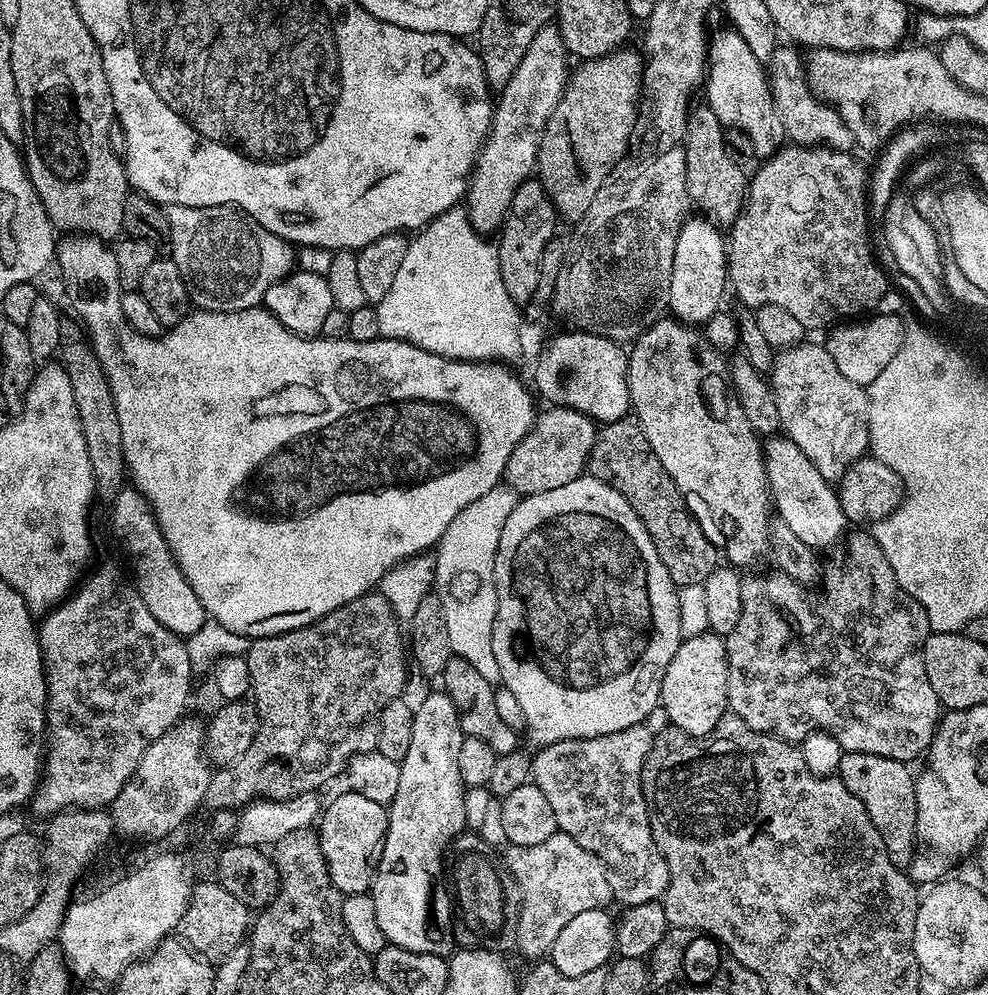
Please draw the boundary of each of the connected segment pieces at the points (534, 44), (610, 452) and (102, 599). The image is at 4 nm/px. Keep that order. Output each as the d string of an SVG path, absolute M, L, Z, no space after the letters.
M549 22L538 30L510 82L500 90L493 109L491 130L476 160L466 193L466 211L477 232L492 234L503 225L518 186L533 175L540 137L550 114L561 100L570 75L568 63L570 57L560 29Z
M635 419L610 420L597 431L596 441L588 455L586 472L595 480L606 482L614 490L618 490L618 494L622 494L622 498L630 502L642 526L646 526L646 534L650 534L654 542L654 550L658 550L662 558L662 566L666 566L670 578L676 585L703 584L706 578L710 578L710 574L718 567L716 548L712 545L711 538L704 533L703 526L692 517L691 510L684 505L687 504L686 497L680 493L670 474L666 474L666 470L662 468L662 462L654 458L654 450L650 450L650 442L646 442L646 434L642 434L640 425Z
M104 564L97 572L89 571L77 583L74 591L65 596L51 612L39 621L38 635L40 637L40 653L44 659L44 677L48 687L48 701L46 702L46 751L42 765L42 775L39 777L36 790L32 794L30 808L33 808L43 818L51 818L58 812L65 811L73 806L81 808L104 808L111 805L118 798L122 786L126 786L128 779L138 770L138 762L142 762L142 754L166 730L170 730L185 715L184 707L188 704L188 695L192 692L192 675L194 669L190 662L188 645L179 636L175 636L150 610L146 610L146 602L138 594L135 583L120 573L116 564Z

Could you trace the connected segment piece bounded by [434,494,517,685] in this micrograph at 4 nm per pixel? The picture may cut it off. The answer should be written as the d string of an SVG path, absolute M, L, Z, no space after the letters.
M489 494L470 502L466 510L458 510L454 522L446 526L439 544L434 549L434 595L442 602L442 618L446 618L446 638L453 657L470 662L486 682L495 685L500 679L498 658L494 658L492 649L492 631L496 617L496 575L494 562L498 550L498 538L502 538L502 526L510 518L517 497L512 494Z

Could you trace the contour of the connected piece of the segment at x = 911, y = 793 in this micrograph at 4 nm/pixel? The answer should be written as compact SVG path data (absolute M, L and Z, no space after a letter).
M861 752L840 753L840 780L866 806L866 814L870 814L870 822L882 834L882 842L890 854L890 862L896 868L907 869L916 853L916 781L914 772L903 760L882 758L878 754L862 754Z

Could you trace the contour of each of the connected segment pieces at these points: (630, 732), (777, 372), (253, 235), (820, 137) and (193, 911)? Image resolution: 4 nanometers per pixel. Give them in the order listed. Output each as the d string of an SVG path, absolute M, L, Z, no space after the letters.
M647 723L635 724L626 730L618 730L614 734L602 734L598 738L582 738L581 740L563 740L557 744L546 744L539 749L540 752L532 760L532 776L531 779L538 786L538 790L542 790L542 794L546 794L546 798L550 802L550 806L554 810L554 818L556 819L557 829L566 834L570 834L570 838L574 838L574 842L578 842L578 846L582 846L586 850L590 850L600 861L606 866L606 874L610 878L610 890L613 897L617 901L621 900L621 905L641 904L642 902L650 902L651 900L660 900L664 892L668 889L668 867L662 858L662 854L656 848L656 843L652 837L650 830L650 818L648 817L648 807L644 801L644 791L642 790L642 770L646 758L650 754L650 746L652 745L653 729L648 729Z
M801 342L775 353L770 385L783 435L814 462L818 474L838 482L855 460L869 451L868 393L838 370L825 345Z
M170 204L164 208L164 213L170 222L170 259L178 266L188 287L189 301L197 309L205 312L237 312L263 305L266 290L293 271L293 245L266 230L266 226L235 206L223 204L191 208Z
M781 43L766 62L768 85L772 87L774 106L778 110L778 118L782 118L785 137L793 144L851 149L854 141L846 122L842 122L831 104L825 104L813 93L806 75L805 57L800 57L795 50L791 43Z
M200 882L193 888L192 897L186 906L186 914L180 919L179 931L184 932L183 943L193 952L209 961L219 962L230 954L230 950L245 943L246 933L250 928L250 909L238 902L238 898L230 894L230 890L226 890L218 882L211 883Z

